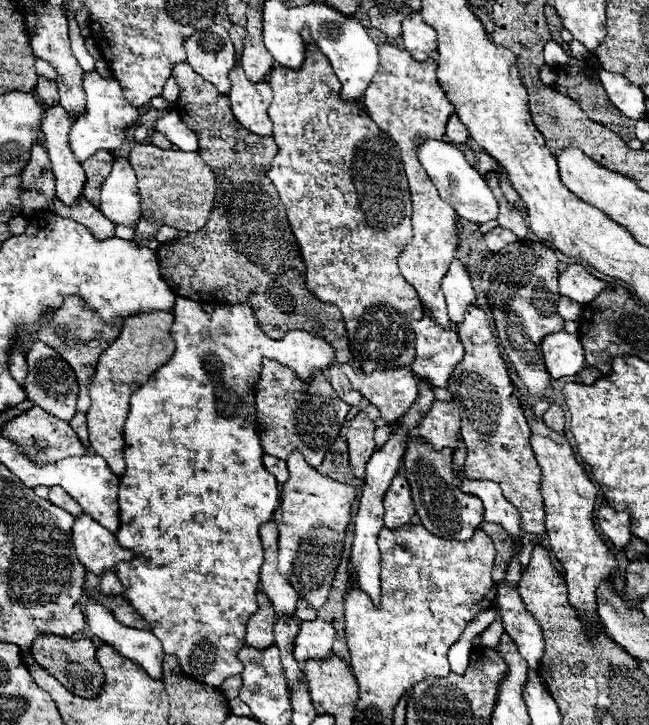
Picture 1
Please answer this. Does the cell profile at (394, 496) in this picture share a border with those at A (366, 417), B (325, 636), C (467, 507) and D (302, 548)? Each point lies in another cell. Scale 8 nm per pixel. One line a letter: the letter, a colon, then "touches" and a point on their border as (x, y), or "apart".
A: apart
B: apart
C: touches (410, 492)
D: apart

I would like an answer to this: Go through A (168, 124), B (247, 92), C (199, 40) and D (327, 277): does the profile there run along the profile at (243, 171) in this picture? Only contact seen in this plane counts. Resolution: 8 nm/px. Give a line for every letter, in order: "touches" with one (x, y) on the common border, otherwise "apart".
A: touches (188, 127)
B: touches (240, 123)
C: touches (205, 79)
D: touches (300, 251)

